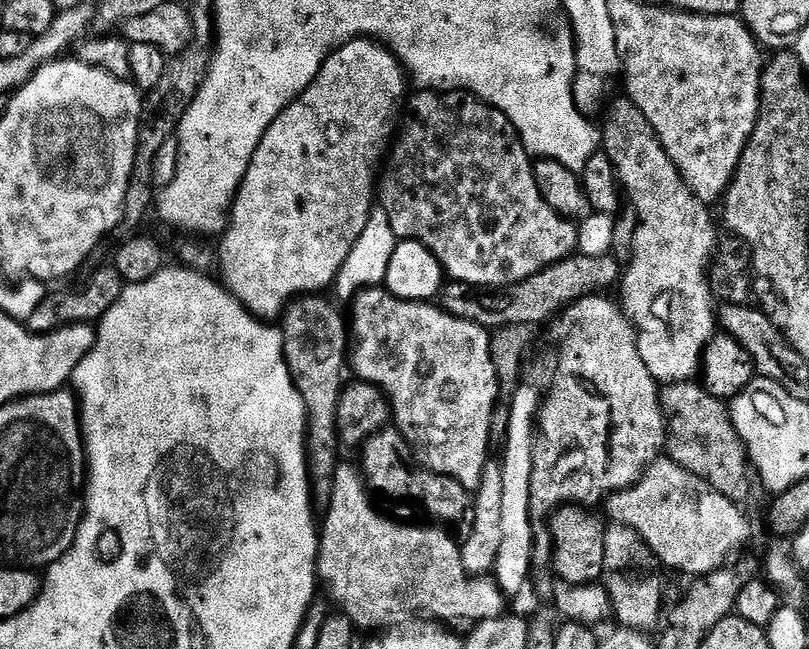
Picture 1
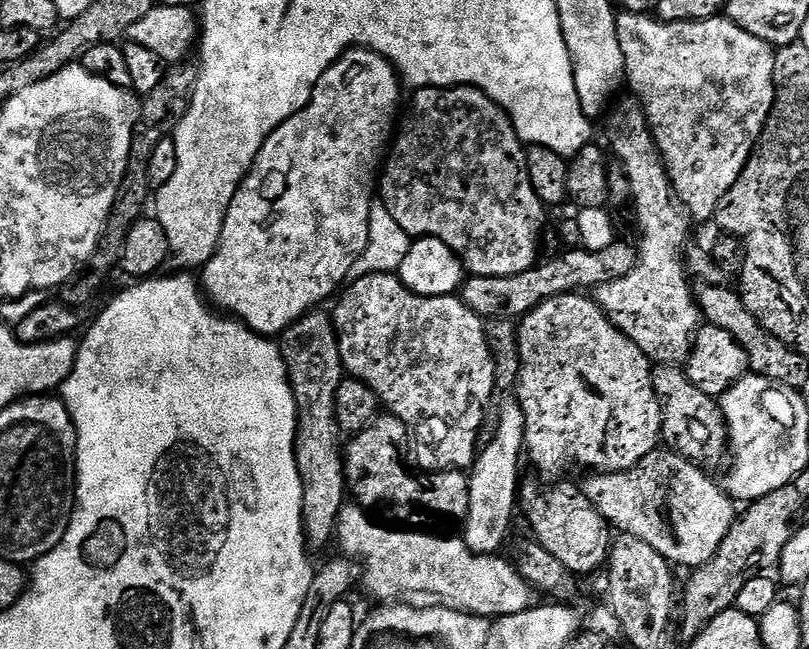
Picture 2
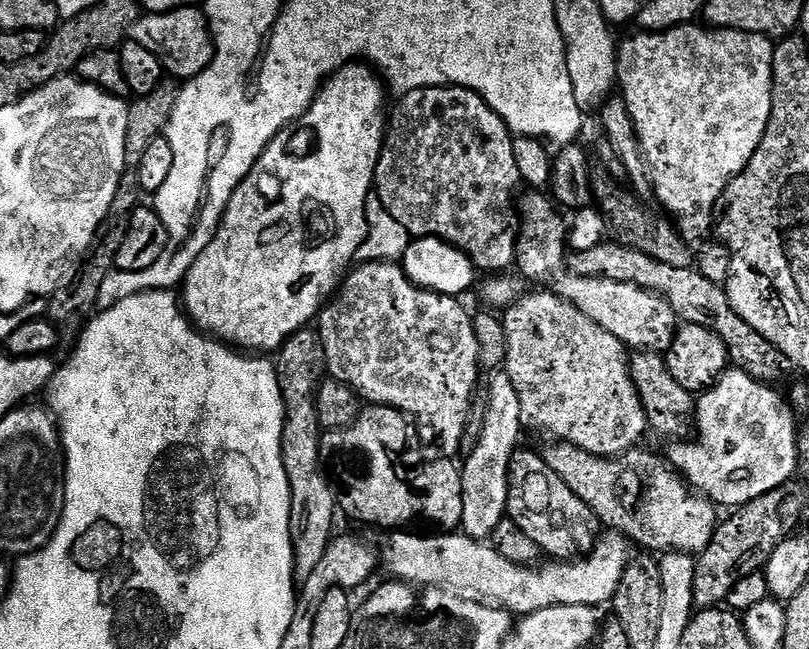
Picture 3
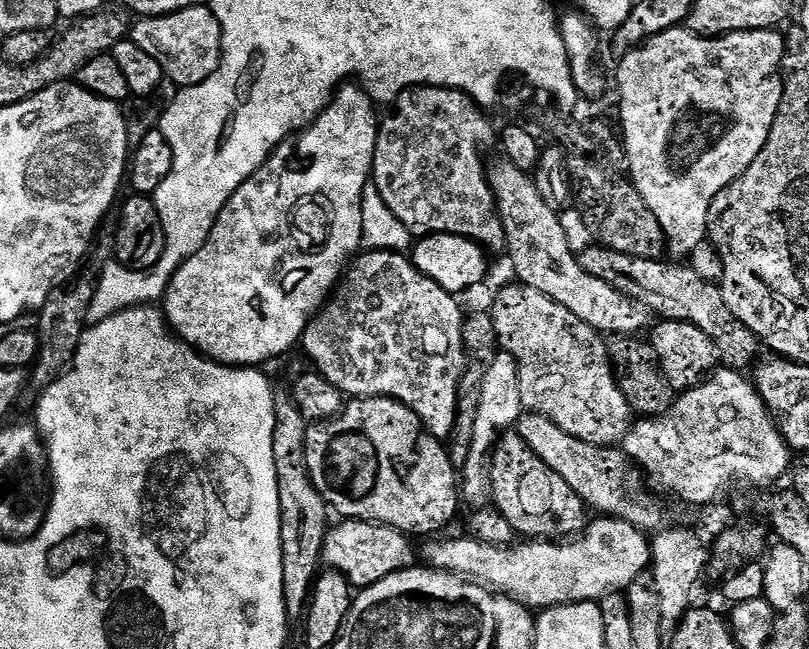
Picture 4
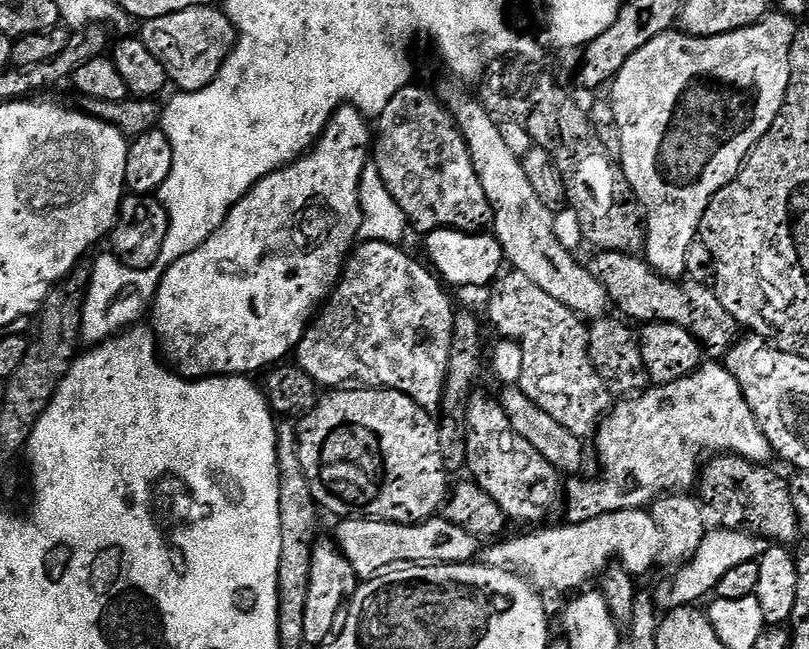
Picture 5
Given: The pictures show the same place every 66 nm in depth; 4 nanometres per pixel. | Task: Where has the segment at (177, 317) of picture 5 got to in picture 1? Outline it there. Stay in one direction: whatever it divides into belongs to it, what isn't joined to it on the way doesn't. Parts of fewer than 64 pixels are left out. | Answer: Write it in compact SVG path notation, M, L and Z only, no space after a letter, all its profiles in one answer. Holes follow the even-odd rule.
M371 38L351 40L349 44L342 45L326 61L311 86L292 105L284 109L284 113L268 127L262 142L258 142L258 150L254 150L250 166L232 202L228 226L224 229L222 239L219 241L220 248L218 244L218 272L224 275L222 283L230 295L252 315L260 317L265 322L275 321L275 316L277 319L296 297L320 294L335 285L338 270L342 270L346 258L350 258L350 250L354 250L354 242L358 242L358 238L362 238L362 230L366 230L366 222L374 207L372 195L375 192L377 195L378 192L378 173L381 171L386 153L393 147L394 137L397 135L398 125L401 123L402 113L406 108L404 91L407 88L410 88L410 80L404 66L387 46Z

